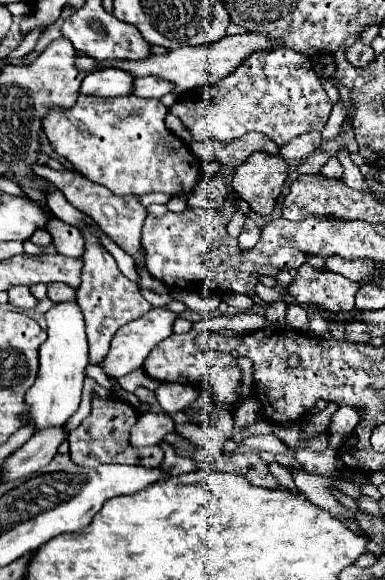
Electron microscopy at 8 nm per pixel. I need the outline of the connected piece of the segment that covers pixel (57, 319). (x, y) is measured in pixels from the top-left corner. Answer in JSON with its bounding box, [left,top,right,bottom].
[26,300,88,430]

